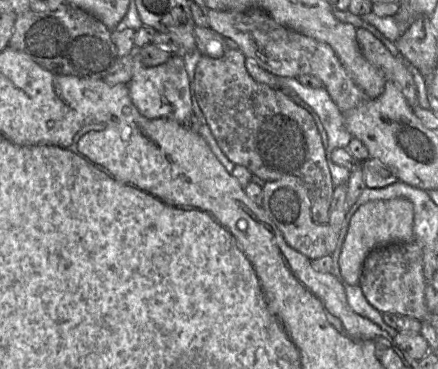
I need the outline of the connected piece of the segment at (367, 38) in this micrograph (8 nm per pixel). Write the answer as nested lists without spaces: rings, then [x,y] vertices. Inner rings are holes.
[[[364,28],[356,29],[357,42],[363,56],[384,77],[393,82],[411,107],[418,106],[417,88],[411,73],[413,67],[394,43],[381,35],[381,40]]]

